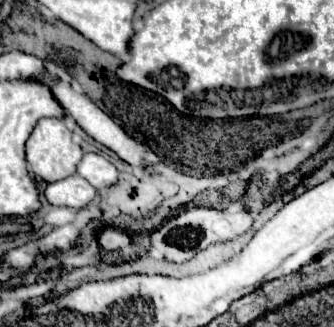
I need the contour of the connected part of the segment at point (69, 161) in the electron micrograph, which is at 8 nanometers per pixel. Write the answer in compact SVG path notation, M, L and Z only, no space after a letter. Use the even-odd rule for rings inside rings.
M41 119L31 137L27 139L27 163L29 169L43 181L43 183L55 183L57 179L65 179L69 175L75 175L77 163L83 159L83 149L73 143L71 131L65 127L61 119Z

